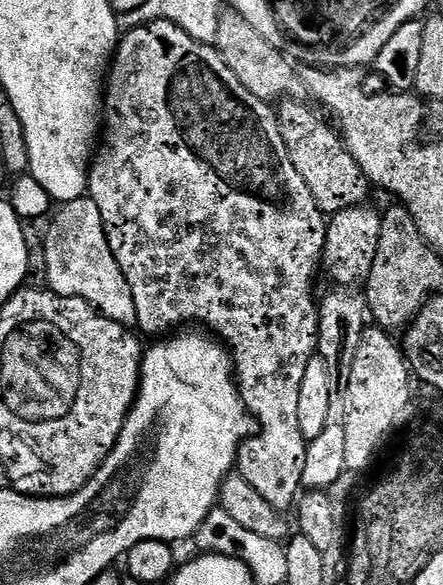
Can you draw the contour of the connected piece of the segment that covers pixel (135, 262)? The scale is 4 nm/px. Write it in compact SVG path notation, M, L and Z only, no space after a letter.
M146 21L144 25L124 34L120 38L117 52L113 54L103 98L103 132L89 167L87 195L99 207L99 215L103 215L107 243L131 287L131 295L135 299L136 328L142 334L169 335L182 327L192 326L189 324L194 321L197 324L194 326L204 327L210 334L216 335L229 350L235 366L237 388L241 390L246 409L259 426L259 432L242 443L237 453L236 472L255 487L271 507L280 511L292 510L295 498L303 489L301 480L307 442L303 431L299 431L299 387L303 387L307 363L311 363L318 352L319 301L317 297L313 298L313 280L317 277L317 265L319 269L323 261L327 217L315 203L311 187L303 183L303 175L295 171L295 163L291 163L287 155L283 135L279 135L274 106L268 101L255 99L255 95L251 95L251 91L247 91L247 87L243 87L239 79L235 79L231 67L223 63L212 44L195 40L187 35L187 31L170 21Z

